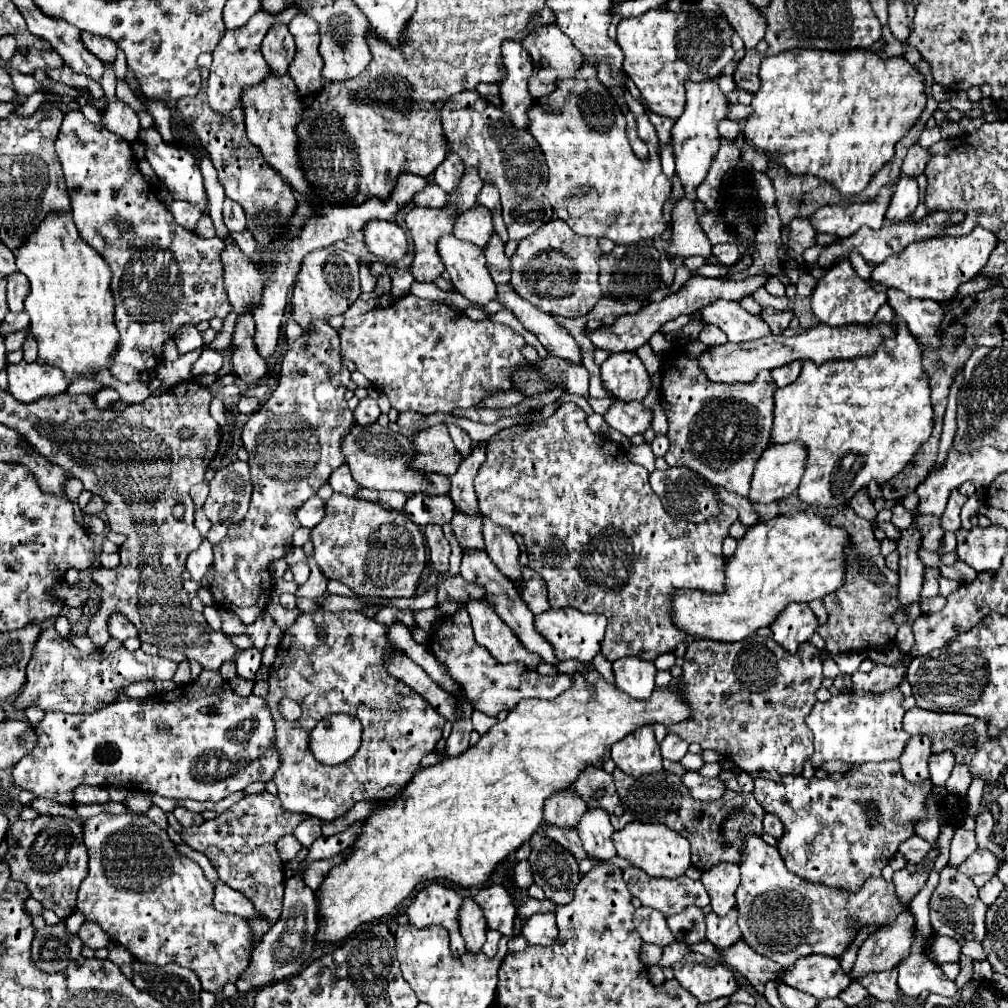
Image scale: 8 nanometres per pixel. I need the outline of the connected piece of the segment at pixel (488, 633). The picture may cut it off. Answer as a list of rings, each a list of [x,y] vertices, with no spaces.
[[[488,599],[466,603],[466,611],[472,619],[476,641],[486,647],[498,663],[522,661],[526,663],[526,667],[536,669],[536,665],[540,663],[540,655],[530,653],[528,649],[524,649],[522,643],[518,643],[516,635],[512,635],[510,627],[498,617],[494,605],[488,603]]]

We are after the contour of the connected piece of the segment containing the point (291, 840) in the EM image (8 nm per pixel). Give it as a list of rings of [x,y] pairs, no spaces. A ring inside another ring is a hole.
[[[284,835],[282,839],[278,839],[276,849],[278,849],[280,859],[282,859],[284,863],[288,863],[288,861],[292,861],[292,859],[298,855],[298,851],[302,849],[302,845],[300,845],[300,841],[298,841],[294,835]]]

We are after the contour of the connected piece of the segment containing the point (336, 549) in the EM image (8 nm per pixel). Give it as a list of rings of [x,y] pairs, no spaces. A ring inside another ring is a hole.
[[[334,493],[326,501],[324,519],[312,529],[314,559],[328,579],[338,579],[358,595],[376,597],[414,597],[418,577],[426,565],[426,545],[420,527],[416,527],[402,511],[384,509],[378,503],[360,501],[348,495]]]

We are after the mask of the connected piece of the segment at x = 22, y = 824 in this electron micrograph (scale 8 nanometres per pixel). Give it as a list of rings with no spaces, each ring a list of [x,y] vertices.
[[[42,815],[34,821],[16,821],[8,829],[8,853],[4,863],[10,867],[10,879],[26,883],[30,895],[44,909],[66,919],[76,909],[76,893],[88,875],[88,849],[84,845],[84,827],[76,819]]]

